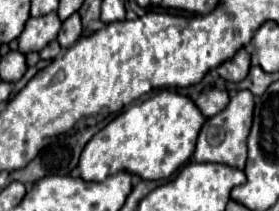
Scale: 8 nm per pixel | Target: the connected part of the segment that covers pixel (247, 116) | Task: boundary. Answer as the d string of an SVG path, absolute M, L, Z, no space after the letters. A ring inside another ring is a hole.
M241 90L231 98L231 102L221 114L215 114L213 118L205 120L197 138L193 158L197 162L219 162L243 170L247 162L247 136L251 128L251 118L253 118L253 94L249 90Z

